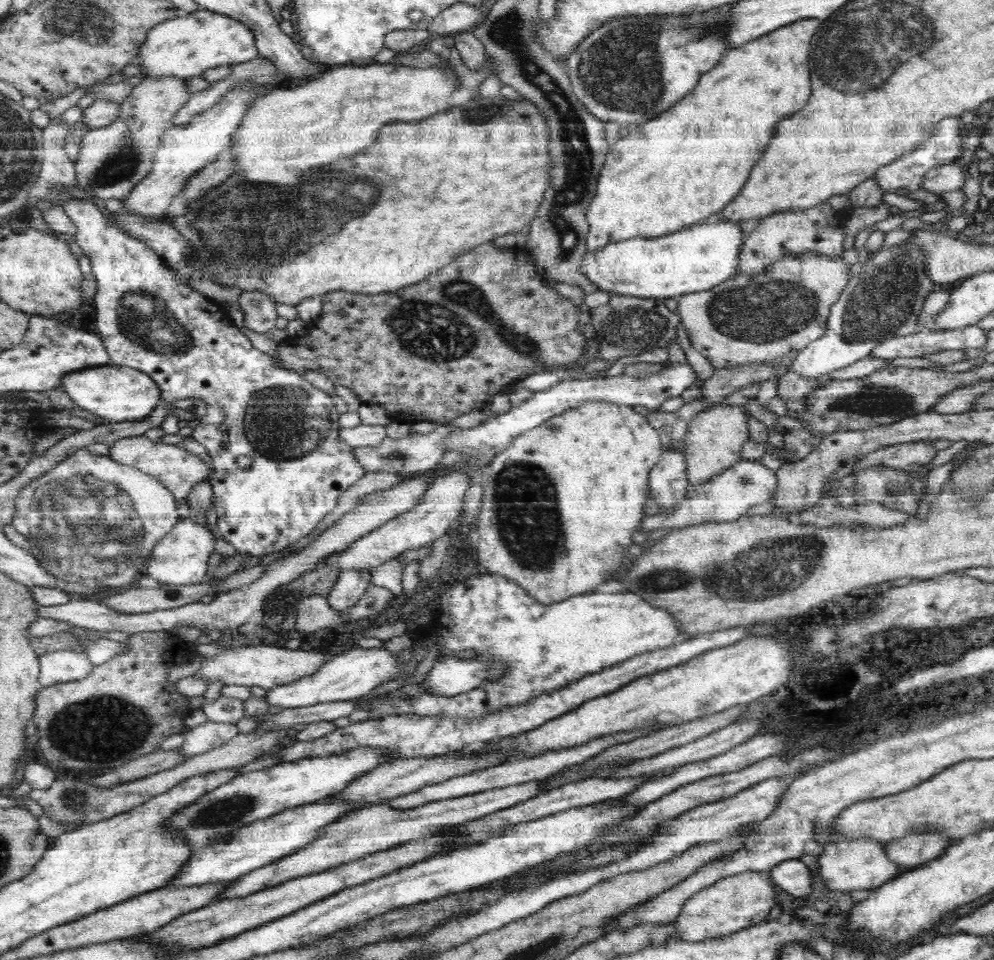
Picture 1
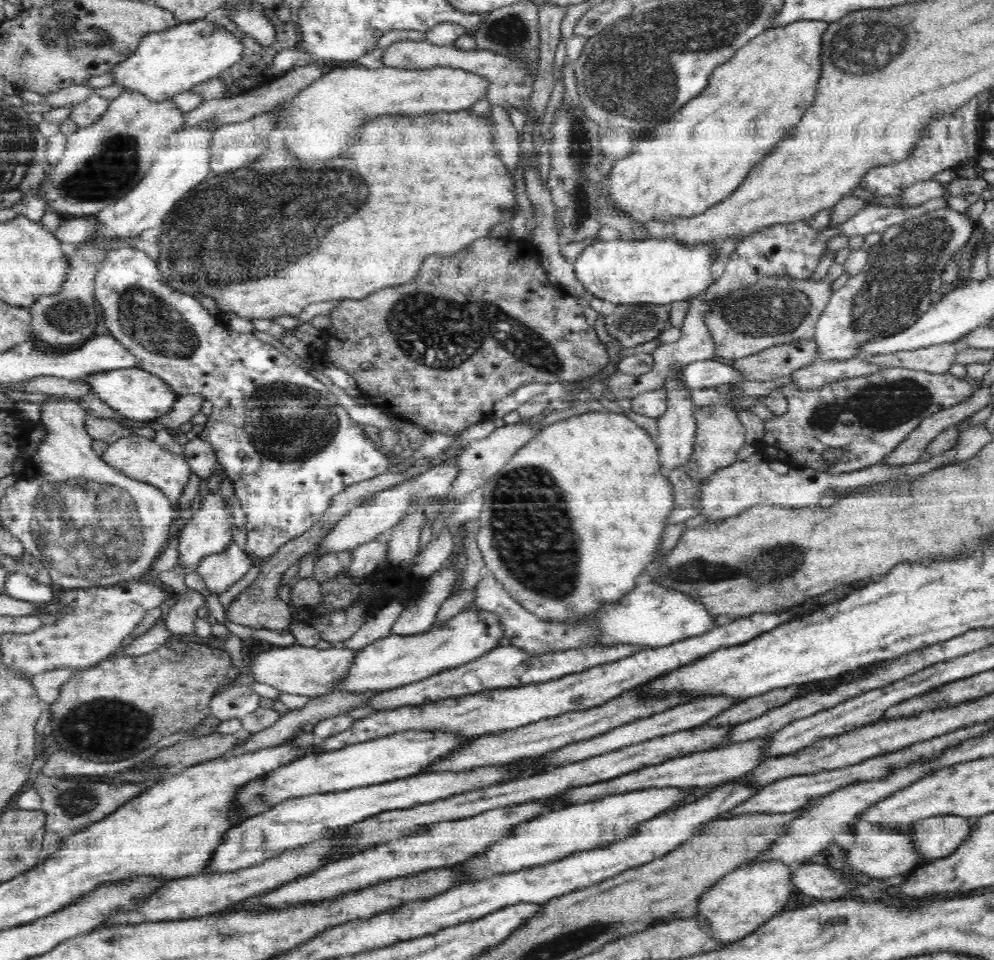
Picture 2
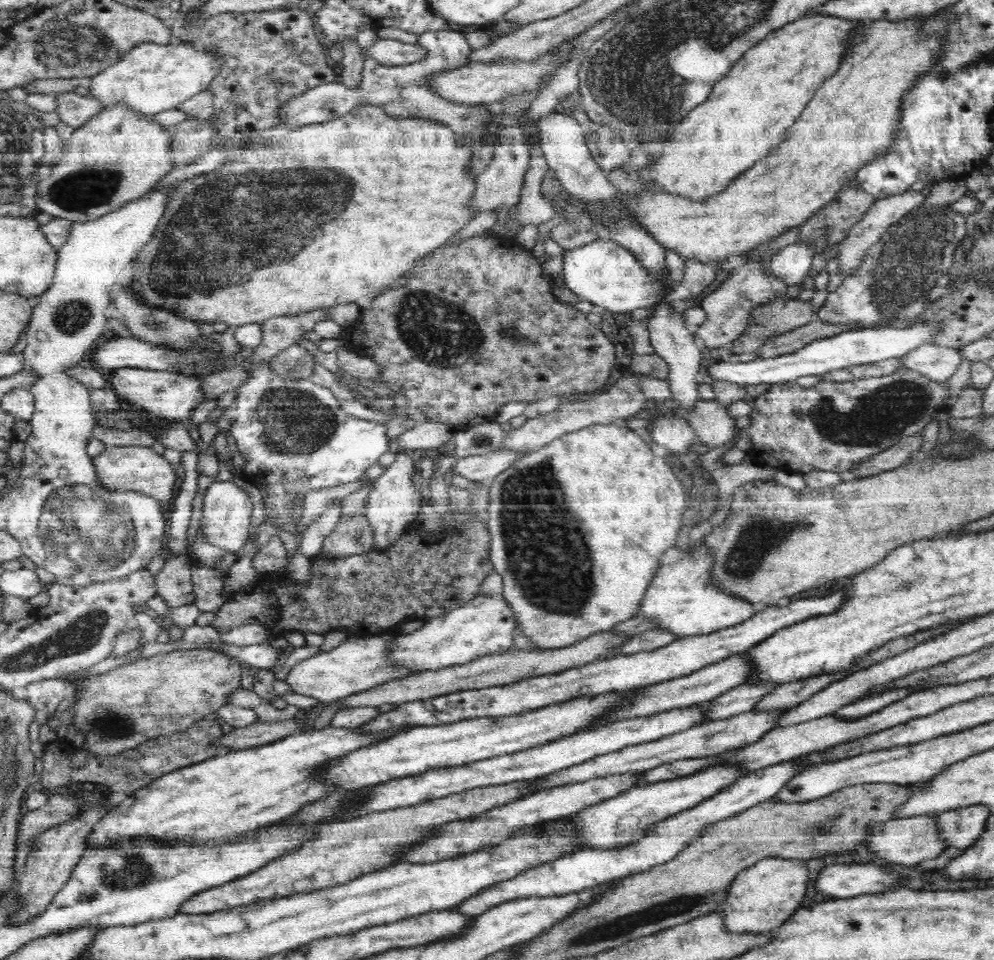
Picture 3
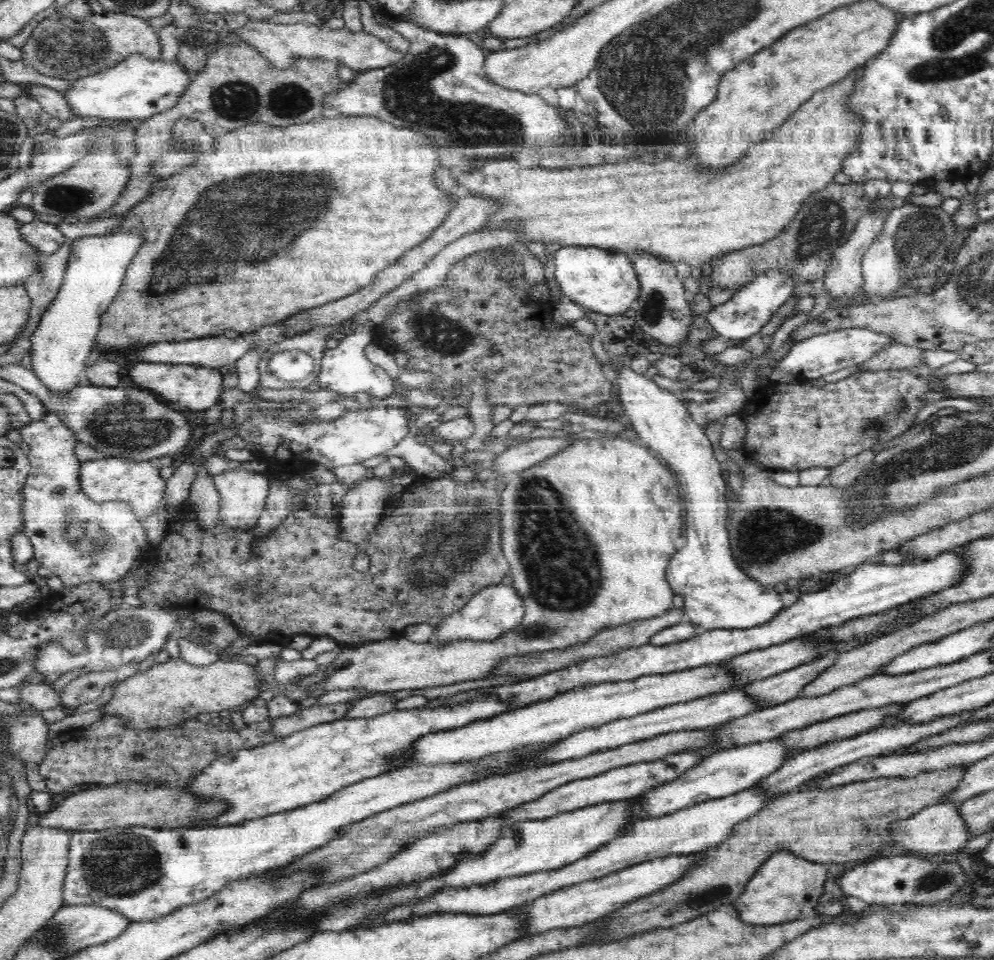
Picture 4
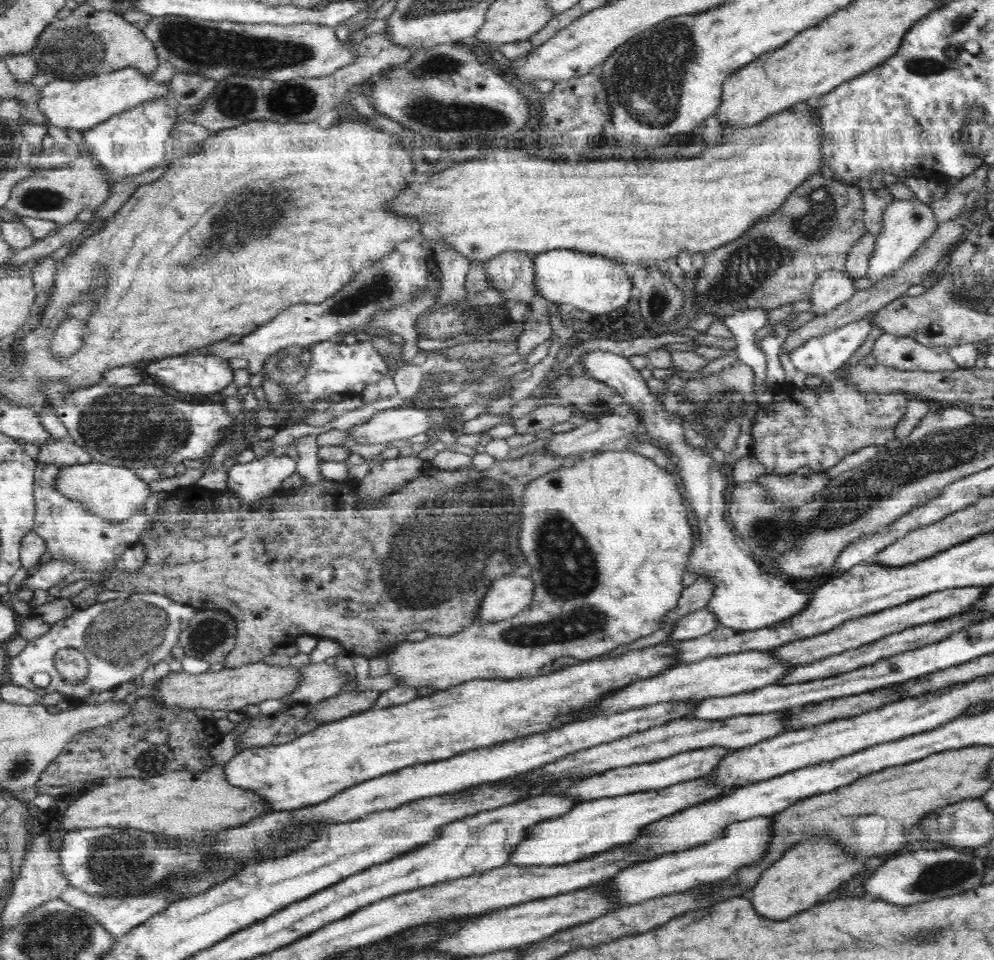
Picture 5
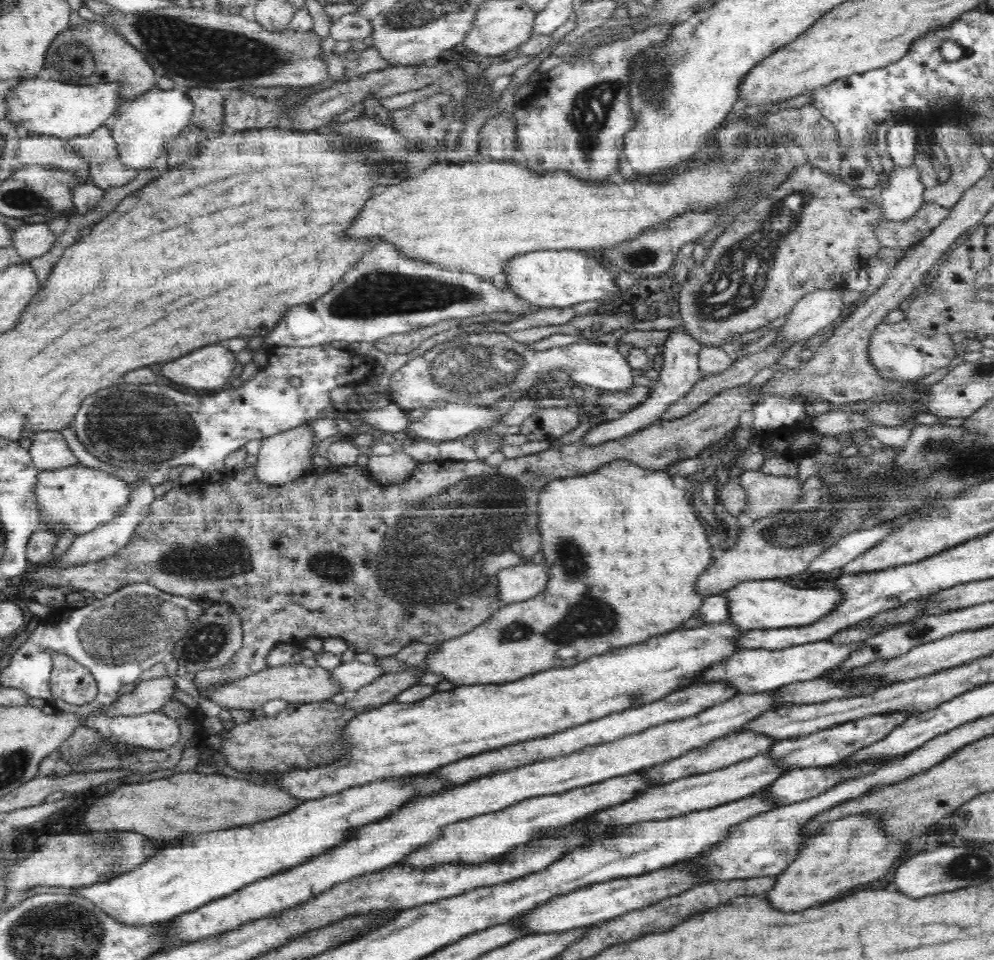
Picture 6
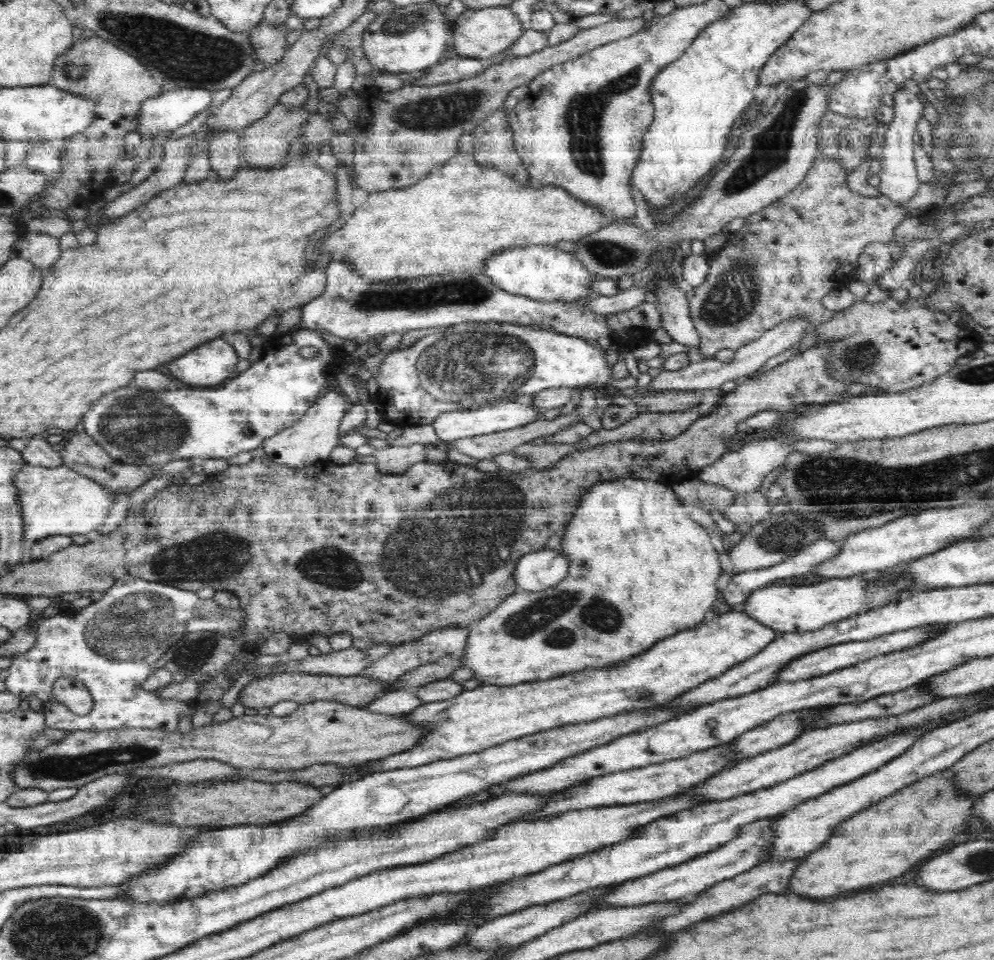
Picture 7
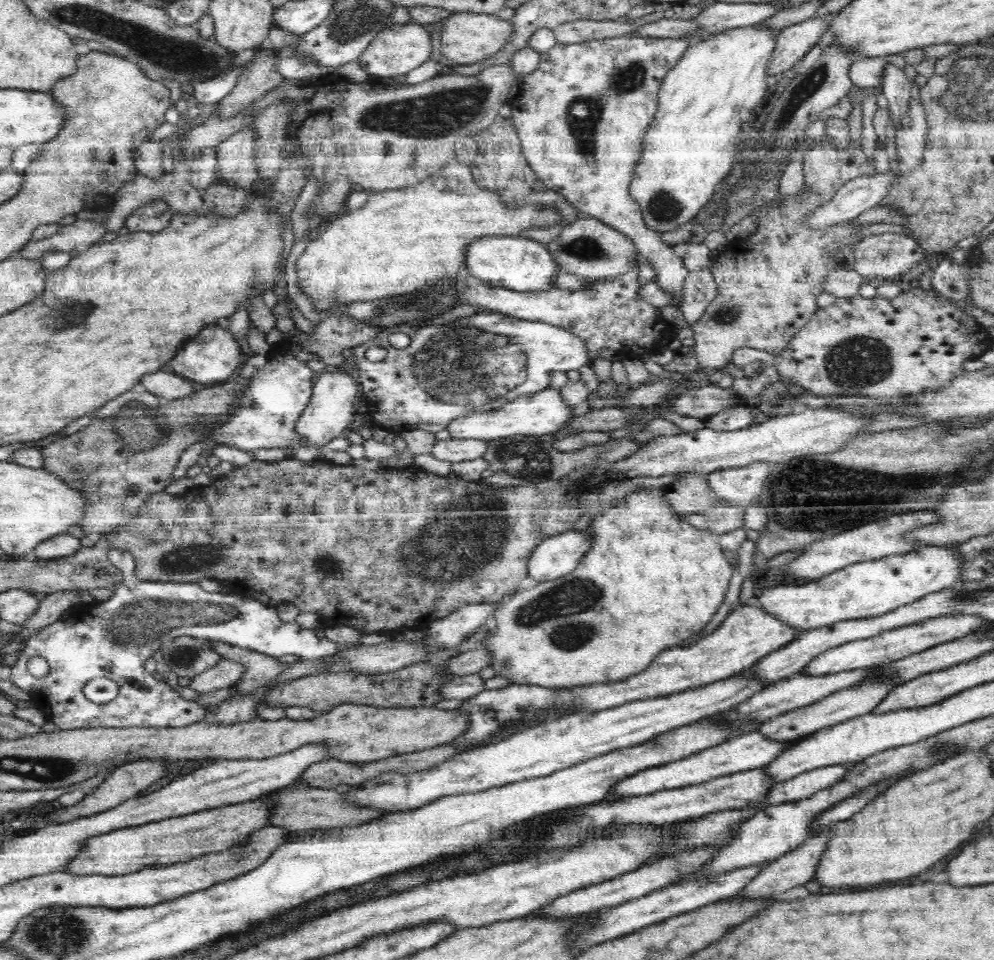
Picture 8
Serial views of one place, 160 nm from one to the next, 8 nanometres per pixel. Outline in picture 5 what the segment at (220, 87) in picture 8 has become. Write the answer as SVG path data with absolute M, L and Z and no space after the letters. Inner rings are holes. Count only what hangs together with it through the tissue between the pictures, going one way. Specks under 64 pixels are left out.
M168 97L142 102L82 132L81 142L84 145L80 144L81 149L91 154L116 178L137 175L158 166L164 160L164 144L170 141L170 130L176 124L178 112L178 108L167 100Z

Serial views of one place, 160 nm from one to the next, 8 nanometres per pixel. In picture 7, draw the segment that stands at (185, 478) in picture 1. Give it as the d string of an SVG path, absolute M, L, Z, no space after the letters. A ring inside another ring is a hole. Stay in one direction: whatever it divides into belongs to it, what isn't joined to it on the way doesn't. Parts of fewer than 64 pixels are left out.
M25 464L23 470L15 475L14 488L18 510L22 513L22 537L29 544L56 535L84 534L92 537L104 524L114 504L112 495L102 485L64 465L50 469Z

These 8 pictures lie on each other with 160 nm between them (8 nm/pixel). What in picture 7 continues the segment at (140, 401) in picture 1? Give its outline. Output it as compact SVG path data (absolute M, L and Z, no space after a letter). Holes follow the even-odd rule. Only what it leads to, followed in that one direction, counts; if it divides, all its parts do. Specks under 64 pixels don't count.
M216 338L176 358L168 364L168 370L186 384L211 388L230 380L230 376L237 372L239 360L233 346L226 344L222 338Z

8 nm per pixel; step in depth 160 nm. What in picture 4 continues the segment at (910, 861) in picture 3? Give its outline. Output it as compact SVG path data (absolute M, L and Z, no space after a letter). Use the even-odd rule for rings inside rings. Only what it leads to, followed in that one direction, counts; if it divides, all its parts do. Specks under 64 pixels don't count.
M940 802L934 806L928 806L914 814L914 817L898 821L892 826L892 832L893 844L919 854L952 853L974 838L974 835L970 835L965 816L961 814L961 804L958 802Z

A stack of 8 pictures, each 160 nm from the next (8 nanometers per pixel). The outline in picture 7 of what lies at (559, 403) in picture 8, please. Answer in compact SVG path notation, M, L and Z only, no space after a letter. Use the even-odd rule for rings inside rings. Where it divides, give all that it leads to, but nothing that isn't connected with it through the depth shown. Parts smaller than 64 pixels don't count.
M511 400L485 404L482 407L472 410L466 408L461 409L458 406L454 411L438 415L431 424L442 445L446 442L470 436L481 436L483 434L518 428L519 426L524 426L525 424L536 421L540 413L542 412L538 411L538 408L534 407L534 404L522 405Z

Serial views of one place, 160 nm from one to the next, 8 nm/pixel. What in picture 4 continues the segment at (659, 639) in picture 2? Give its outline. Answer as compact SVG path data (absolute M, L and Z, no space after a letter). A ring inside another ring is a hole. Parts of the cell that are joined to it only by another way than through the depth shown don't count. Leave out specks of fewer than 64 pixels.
M624 365L620 368L618 390L620 400L624 406L630 426L644 440L645 446L656 450L660 458L666 460L667 468L675 475L684 492L683 508L686 509L686 542L682 550L674 553L668 563L665 579L676 596L682 596L686 614L684 622L697 626L697 632L712 629L749 629L754 626L766 625L781 612L784 606L780 602L776 586L762 586L759 582L748 578L738 566L732 556L729 534L726 528L728 520L728 502L726 502L726 482L722 474L720 462L714 457L713 444L706 436L705 429L694 422L684 403L677 394L662 390L651 379L651 374L640 375Z

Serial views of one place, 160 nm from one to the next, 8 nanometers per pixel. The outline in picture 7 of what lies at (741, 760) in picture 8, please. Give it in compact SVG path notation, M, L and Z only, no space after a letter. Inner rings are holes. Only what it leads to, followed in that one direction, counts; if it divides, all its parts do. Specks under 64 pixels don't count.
M732 742L714 746L713 748L694 752L664 762L657 762L630 770L610 773L590 781L590 786L582 785L582 790L574 790L574 794L566 794L566 798L554 798L546 810L538 810L538 814L530 814L530 819L544 819L552 815L560 815L566 811L583 810L587 807L615 806L623 803L648 802L682 793L702 781L716 776L721 770L736 765L740 758L733 754Z

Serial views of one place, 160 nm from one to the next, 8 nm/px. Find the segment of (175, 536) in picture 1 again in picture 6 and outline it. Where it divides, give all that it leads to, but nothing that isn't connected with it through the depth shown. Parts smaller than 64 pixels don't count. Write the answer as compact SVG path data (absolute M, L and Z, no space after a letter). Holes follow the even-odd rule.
M296 426L290 430L284 430L280 434L264 438L260 450L257 453L257 461L252 471L257 472L258 483L268 486L278 486L300 479L306 474L310 466L308 450L312 446L314 438L313 426Z

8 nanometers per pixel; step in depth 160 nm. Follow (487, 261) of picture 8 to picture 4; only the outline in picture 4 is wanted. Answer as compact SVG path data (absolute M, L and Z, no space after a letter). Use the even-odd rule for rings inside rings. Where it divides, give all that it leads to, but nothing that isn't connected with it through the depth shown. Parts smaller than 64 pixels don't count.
M564 245L553 254L555 280L564 297L590 311L608 316L626 313L638 299L640 283L631 256L622 251L598 249L593 246Z

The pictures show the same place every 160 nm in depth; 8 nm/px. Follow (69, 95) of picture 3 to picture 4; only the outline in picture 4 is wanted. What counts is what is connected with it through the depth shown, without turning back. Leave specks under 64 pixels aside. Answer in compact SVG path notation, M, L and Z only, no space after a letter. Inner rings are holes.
M43 85L23 87L24 96L30 97L42 105L48 116L66 120L76 120L74 113L70 112L70 105L66 104L66 97L62 91L56 91Z

